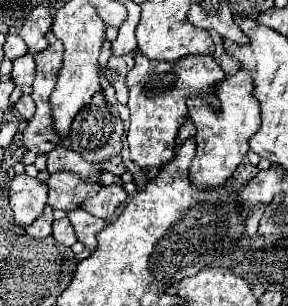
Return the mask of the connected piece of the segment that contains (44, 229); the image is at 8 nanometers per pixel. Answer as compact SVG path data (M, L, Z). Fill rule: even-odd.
M46 207L44 213L42 213L32 225L26 227L26 233L28 233L30 237L38 237L38 239L48 237L48 235L52 235L52 223L54 223L54 219L52 219L52 209Z

